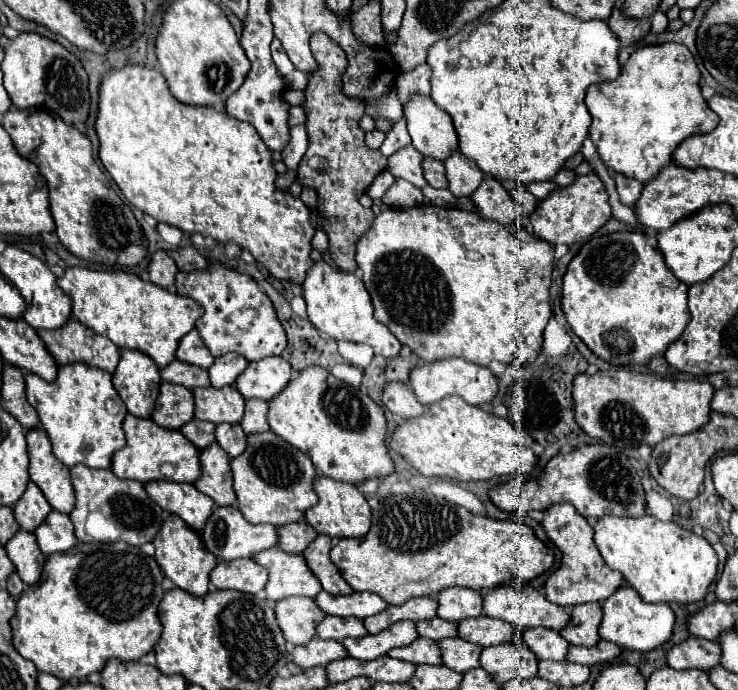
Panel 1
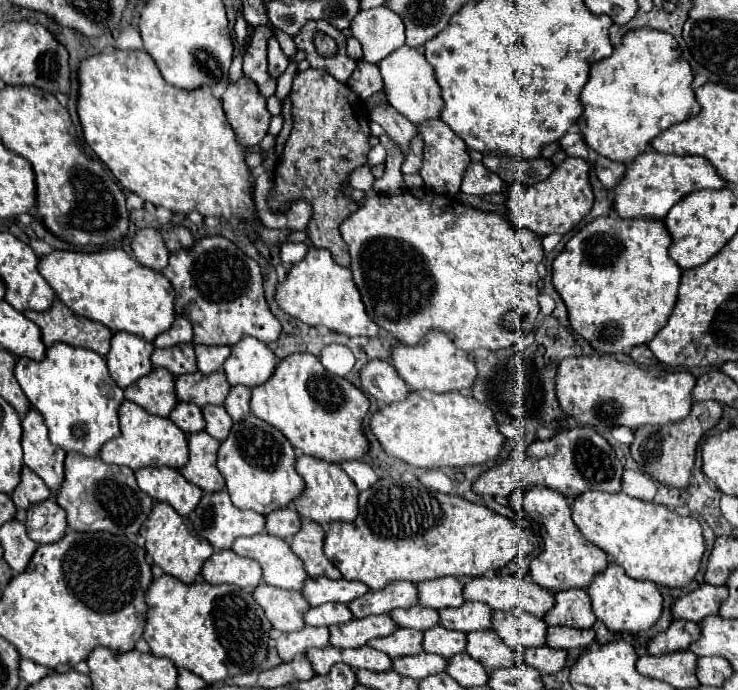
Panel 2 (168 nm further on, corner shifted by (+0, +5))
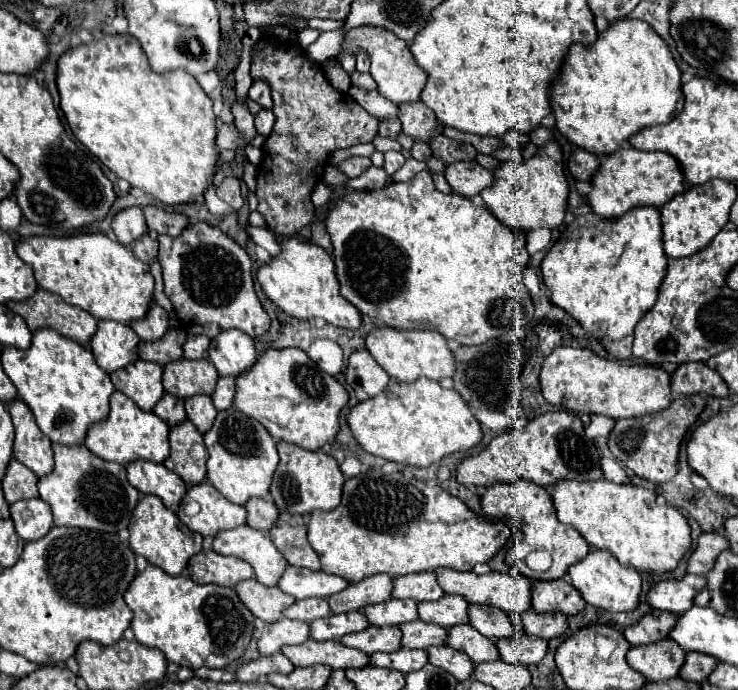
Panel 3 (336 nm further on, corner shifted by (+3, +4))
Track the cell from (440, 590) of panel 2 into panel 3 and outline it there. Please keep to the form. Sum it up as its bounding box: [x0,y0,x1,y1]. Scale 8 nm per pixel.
[393,571,443,601]

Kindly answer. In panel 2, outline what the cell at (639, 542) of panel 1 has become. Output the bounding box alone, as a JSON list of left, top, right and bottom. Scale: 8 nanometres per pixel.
[572,490,706,588]

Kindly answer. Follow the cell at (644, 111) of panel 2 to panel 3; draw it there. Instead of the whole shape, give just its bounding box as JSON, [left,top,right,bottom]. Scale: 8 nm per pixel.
[549,19,683,155]

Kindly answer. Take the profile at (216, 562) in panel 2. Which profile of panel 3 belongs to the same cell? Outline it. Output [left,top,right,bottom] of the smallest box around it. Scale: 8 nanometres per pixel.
[187,551,253,587]

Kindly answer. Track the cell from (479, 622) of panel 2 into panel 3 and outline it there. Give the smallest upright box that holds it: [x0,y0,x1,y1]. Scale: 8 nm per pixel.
[417,595,467,629]

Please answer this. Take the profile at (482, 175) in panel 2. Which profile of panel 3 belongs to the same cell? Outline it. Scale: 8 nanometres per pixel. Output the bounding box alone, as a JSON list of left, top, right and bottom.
[443,161,491,197]

